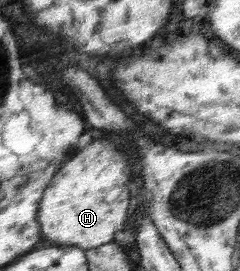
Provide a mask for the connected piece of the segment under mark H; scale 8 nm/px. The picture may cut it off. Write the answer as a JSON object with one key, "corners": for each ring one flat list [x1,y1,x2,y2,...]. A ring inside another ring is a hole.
{"corners":[[94,139,86,148,76,152,62,164,62,173,54,177,54,185,46,186,46,201,41,201,37,213,41,233,46,233,46,241,78,246,82,250,95,250,110,244,114,233,126,223,128,207,132,201,130,183,132,173,124,175,128,169,128,151,118,149,110,141]]}

